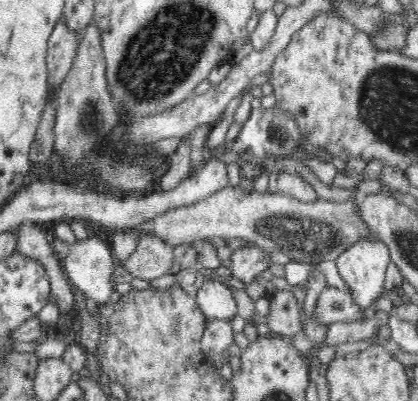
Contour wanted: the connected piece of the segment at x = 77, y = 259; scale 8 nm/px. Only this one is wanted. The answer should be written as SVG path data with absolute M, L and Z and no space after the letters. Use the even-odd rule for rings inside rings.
M97 237L75 240L62 260L70 284L77 286L90 304L104 304L112 296L112 274L117 259L106 241Z

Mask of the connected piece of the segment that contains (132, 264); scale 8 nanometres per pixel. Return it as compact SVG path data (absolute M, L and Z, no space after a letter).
M140 233L134 252L121 263L134 279L151 281L168 274L174 260L173 248L154 233Z

